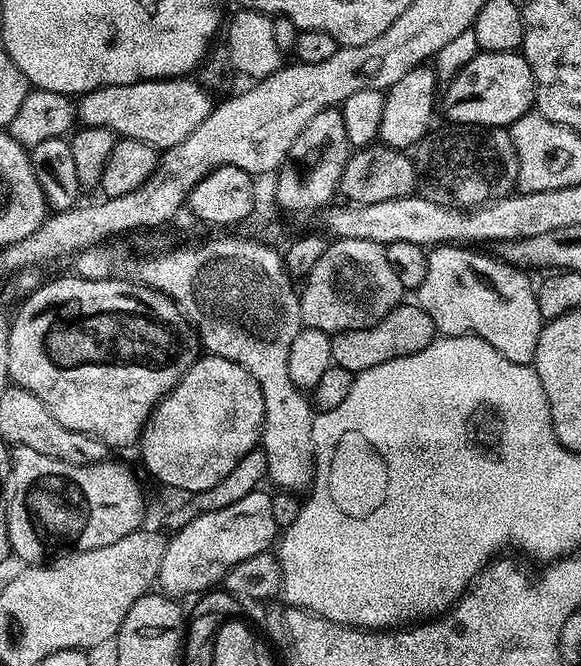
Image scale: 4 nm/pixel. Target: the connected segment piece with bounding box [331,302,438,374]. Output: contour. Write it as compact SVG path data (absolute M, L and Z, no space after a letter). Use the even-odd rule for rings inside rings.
M402 302L380 319L372 328L359 328L356 331L341 332L333 337L331 342L331 354L333 363L351 374L359 374L367 369L372 369L382 362L392 361L398 357L408 357L424 350L432 344L437 337L437 330L430 318L417 303Z

